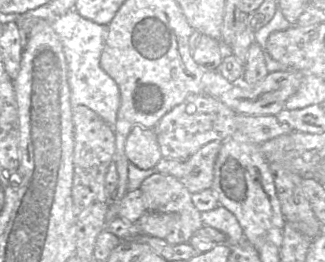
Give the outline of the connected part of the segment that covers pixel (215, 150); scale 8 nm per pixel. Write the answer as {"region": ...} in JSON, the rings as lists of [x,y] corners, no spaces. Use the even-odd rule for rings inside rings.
{"region":[[[212,141],[186,161],[161,158],[155,166],[157,173],[174,176],[191,194],[211,189],[214,165],[221,146],[222,141]]]}

